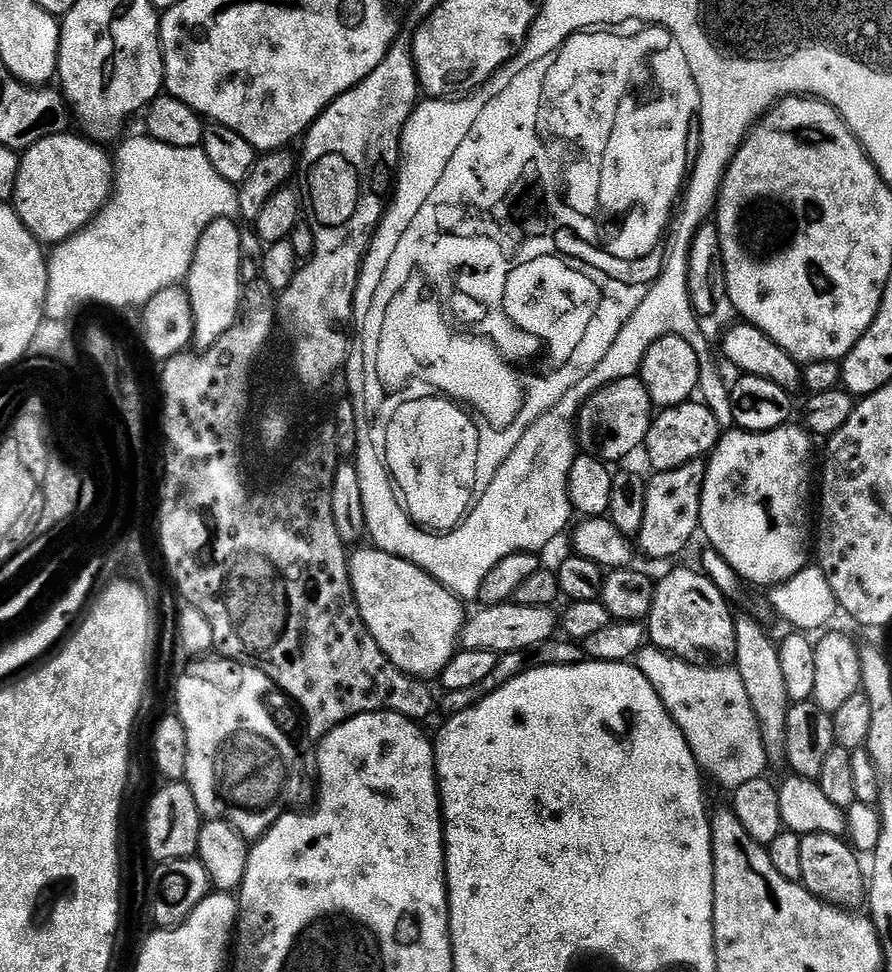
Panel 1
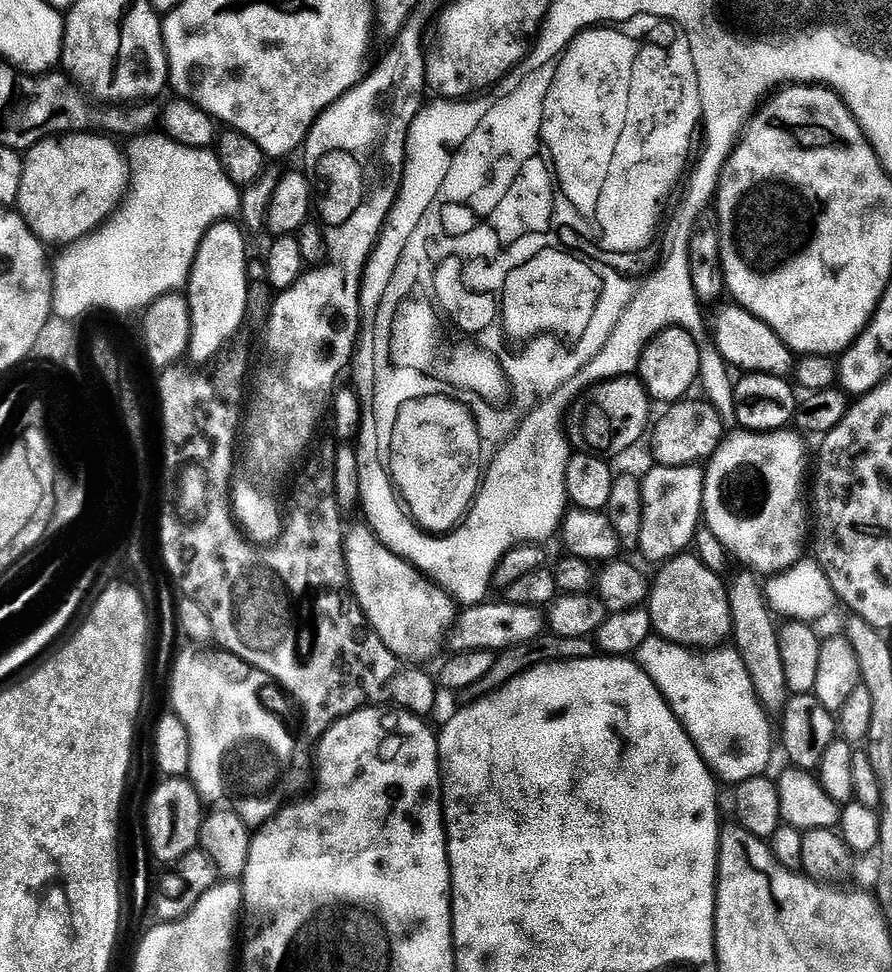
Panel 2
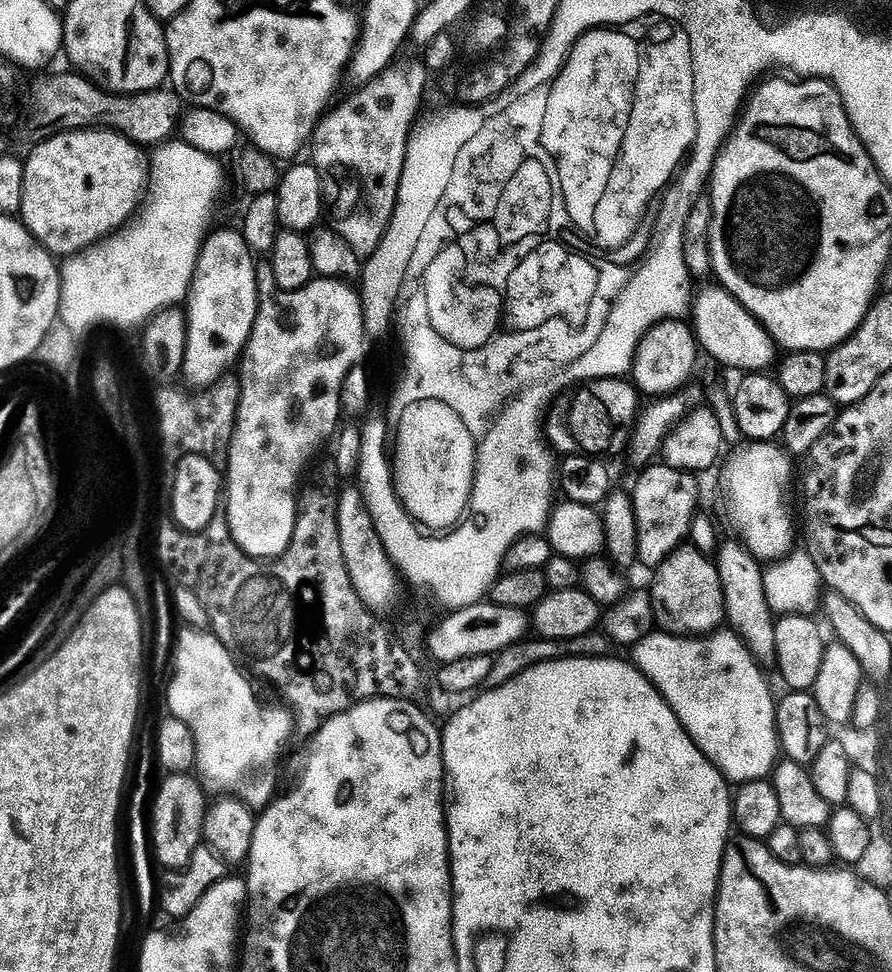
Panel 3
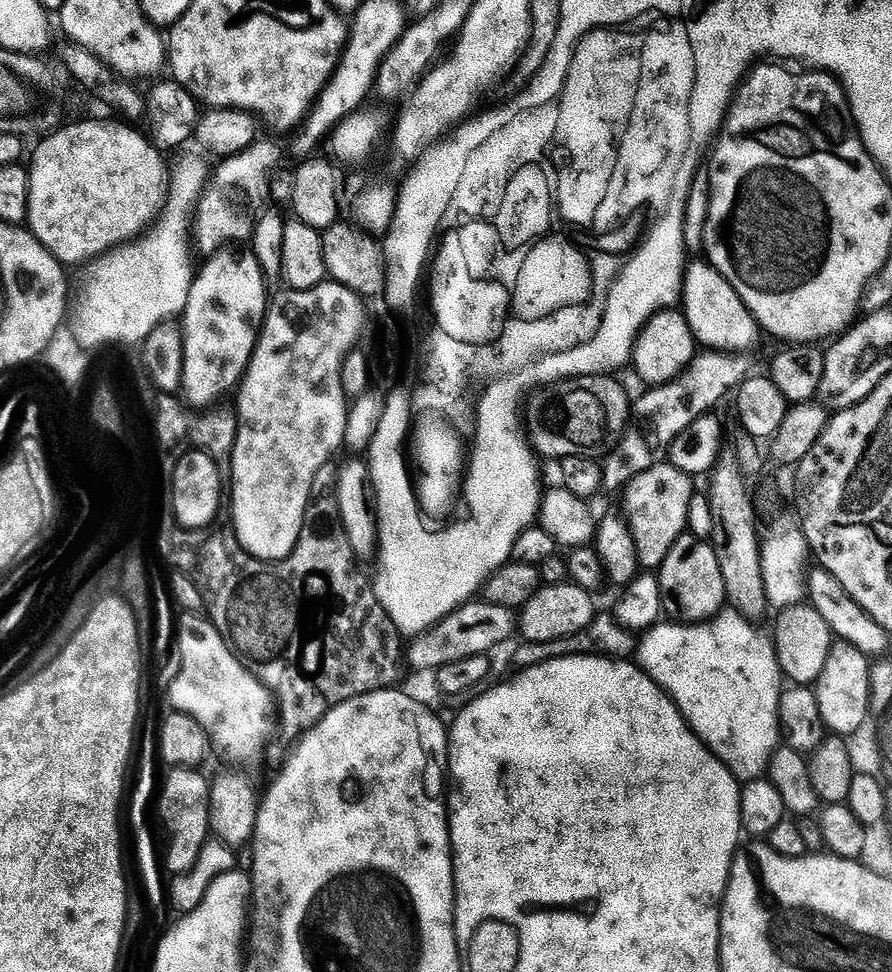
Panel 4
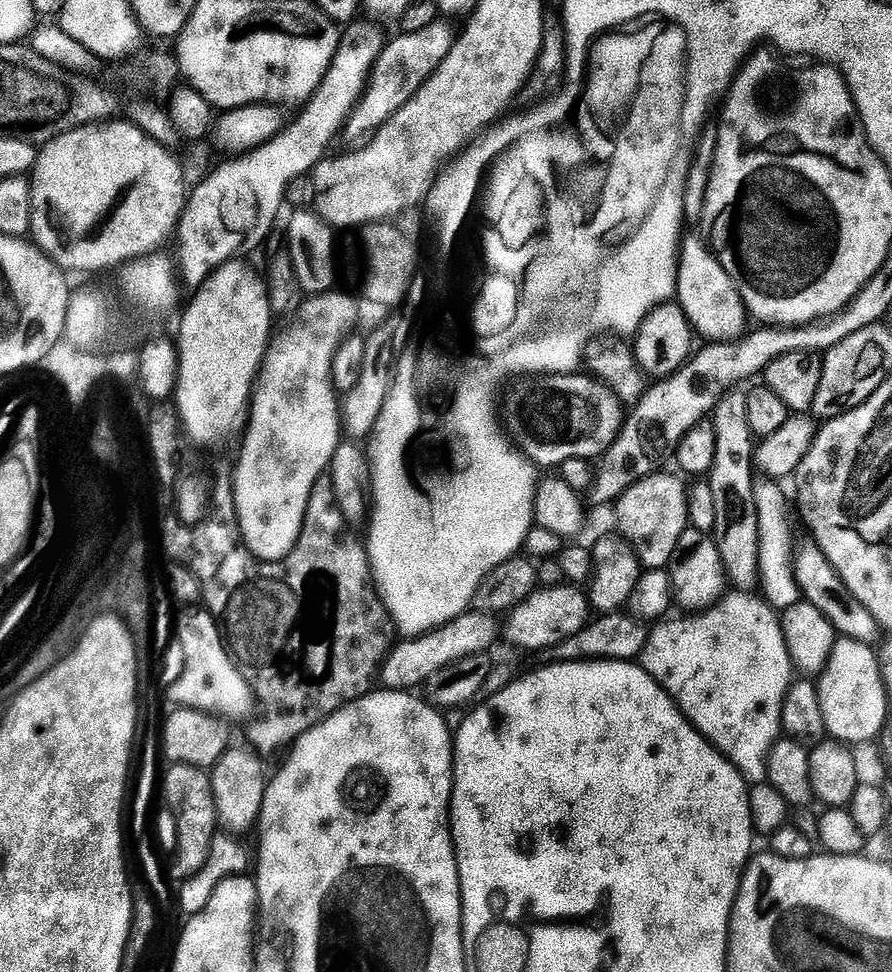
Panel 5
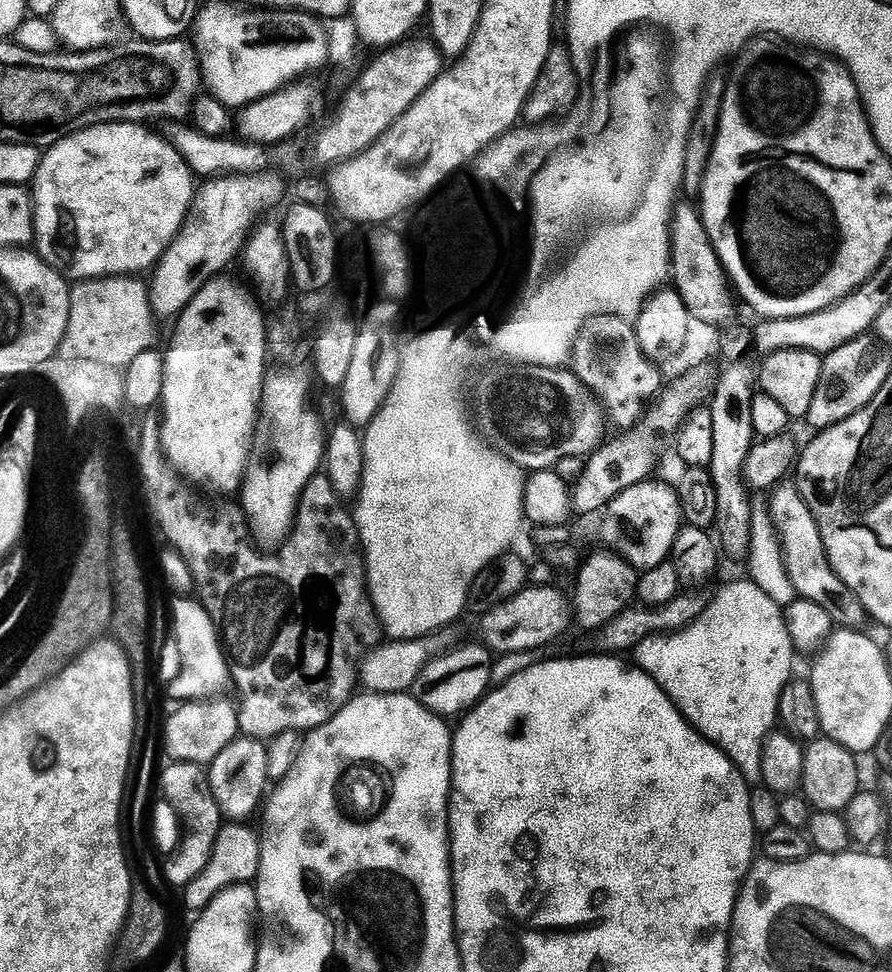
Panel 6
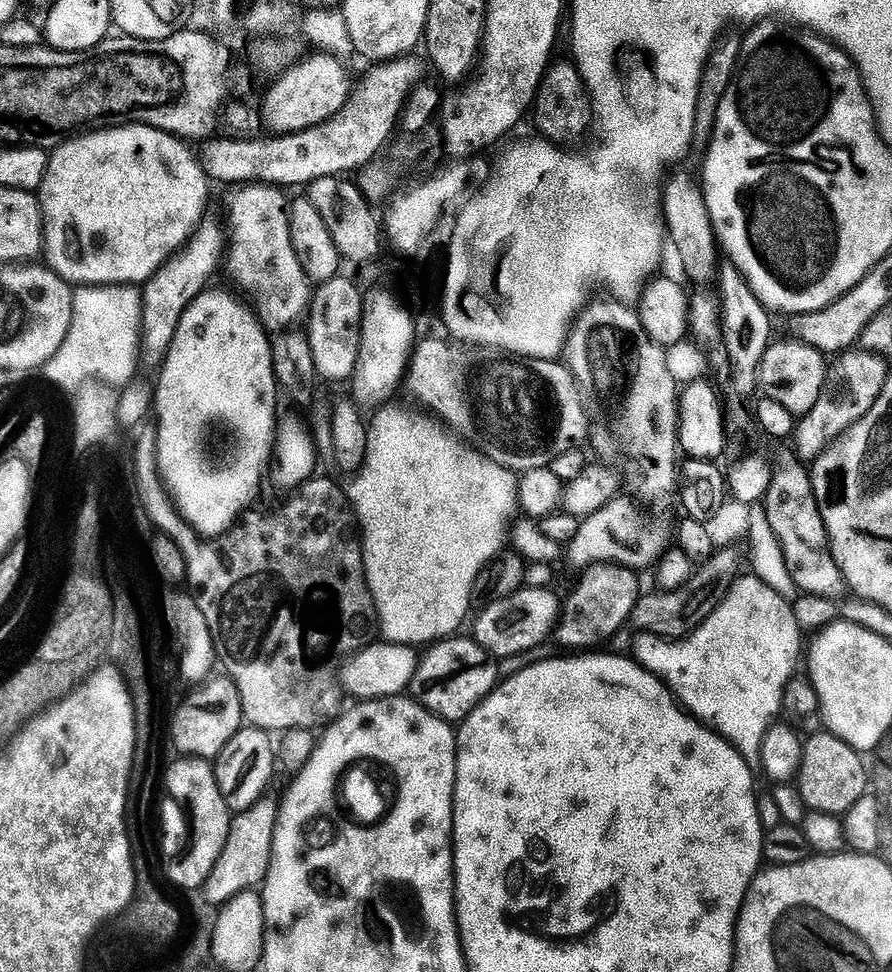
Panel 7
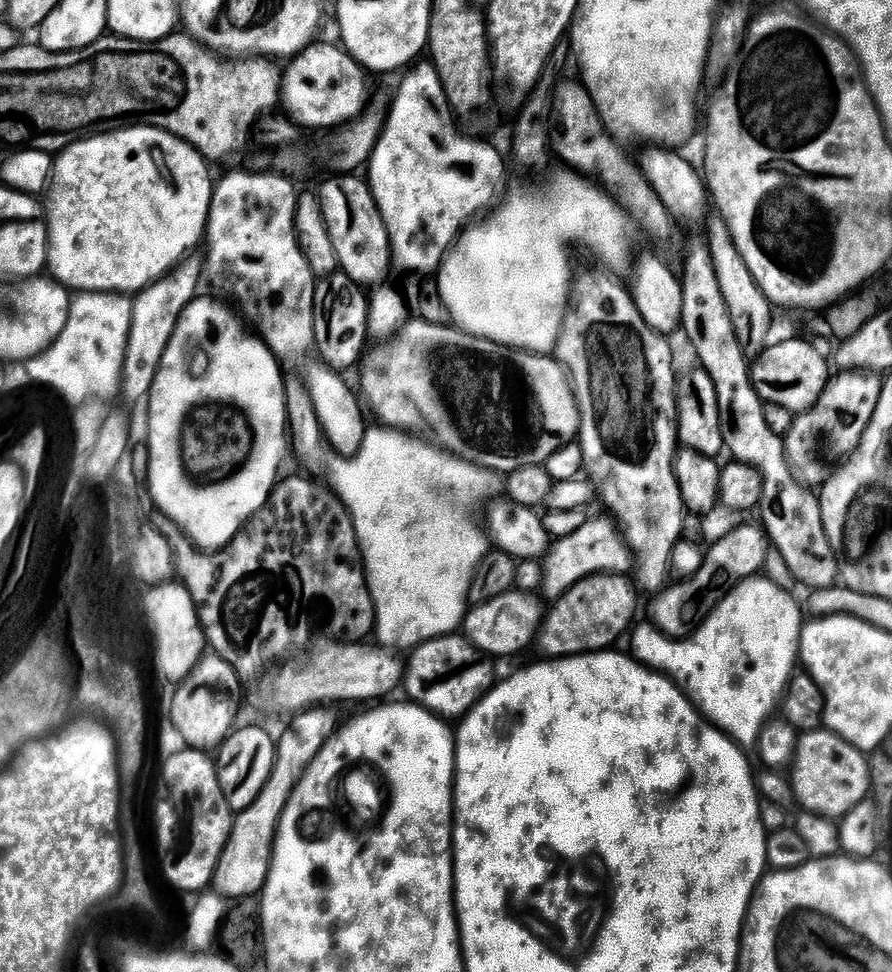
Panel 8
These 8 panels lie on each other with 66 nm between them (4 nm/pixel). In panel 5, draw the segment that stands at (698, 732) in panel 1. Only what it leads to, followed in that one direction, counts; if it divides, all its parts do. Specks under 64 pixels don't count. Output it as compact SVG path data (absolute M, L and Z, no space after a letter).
M732 590L721 596L711 608L684 618L688 620L657 623L649 631L644 651L638 657L646 674L668 691L680 713L740 771L750 786L765 783L768 779L768 752L781 739L780 715L784 695L794 679L794 665L787 652L781 617L767 600L752 595L756 594L748 590Z

